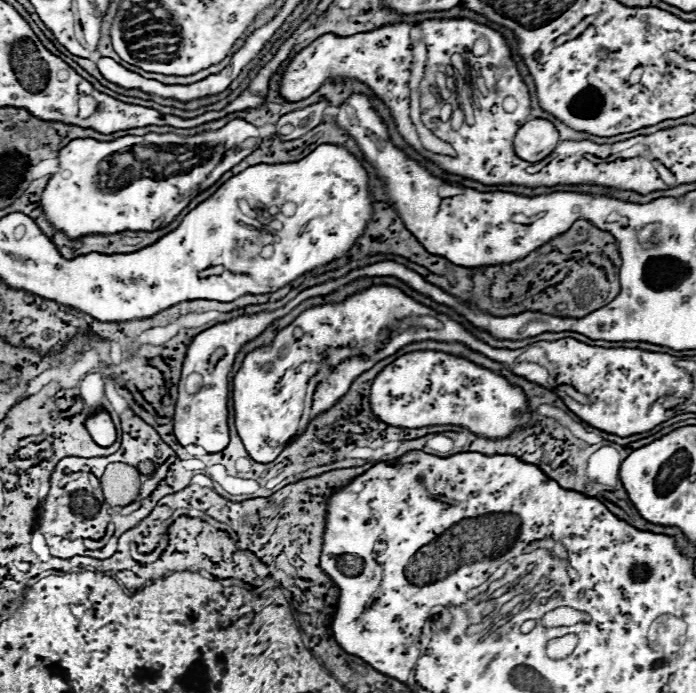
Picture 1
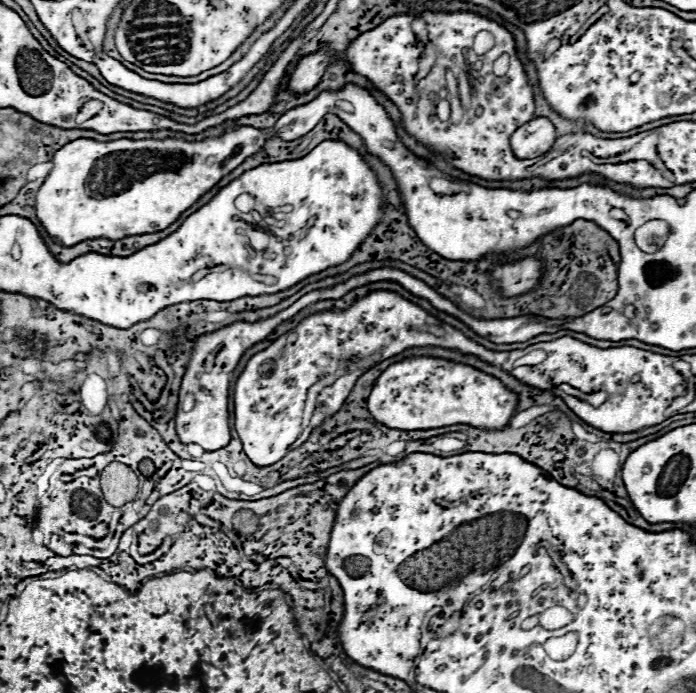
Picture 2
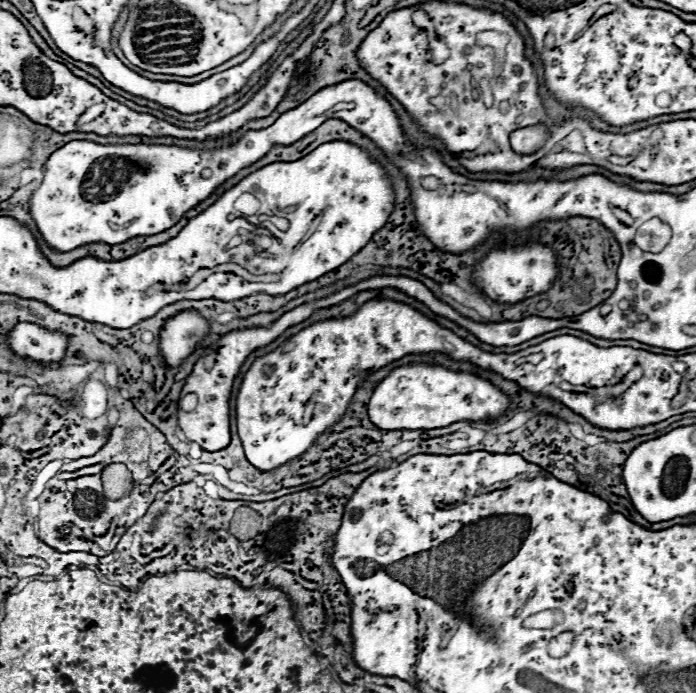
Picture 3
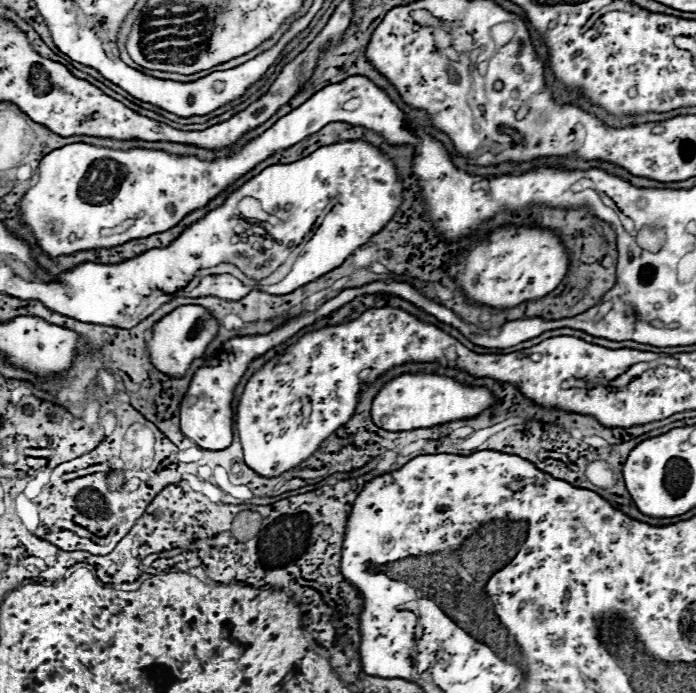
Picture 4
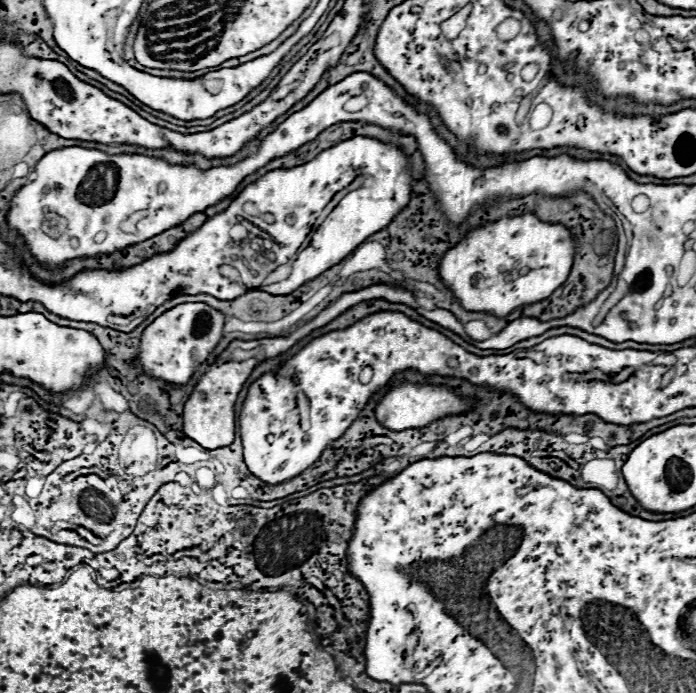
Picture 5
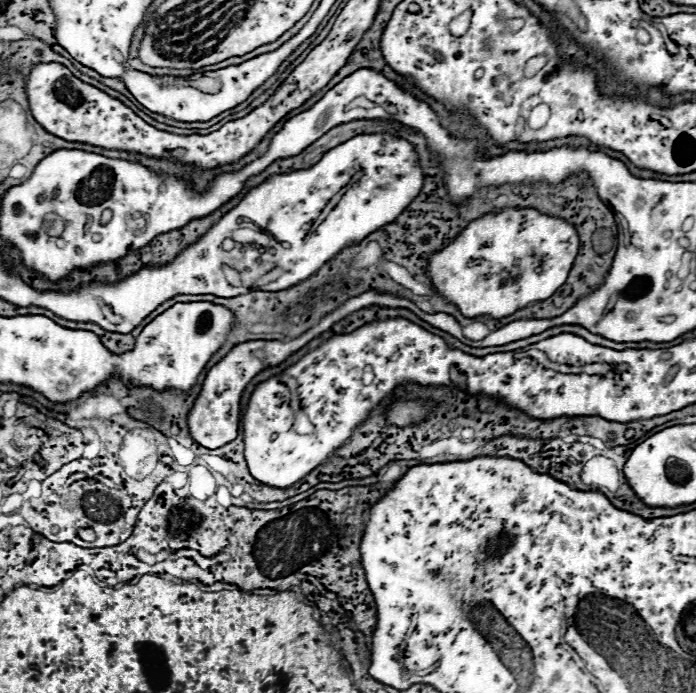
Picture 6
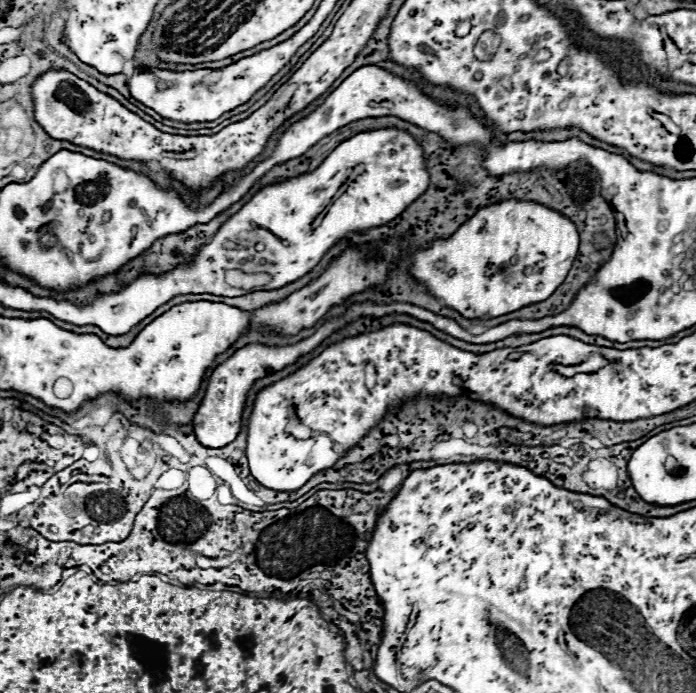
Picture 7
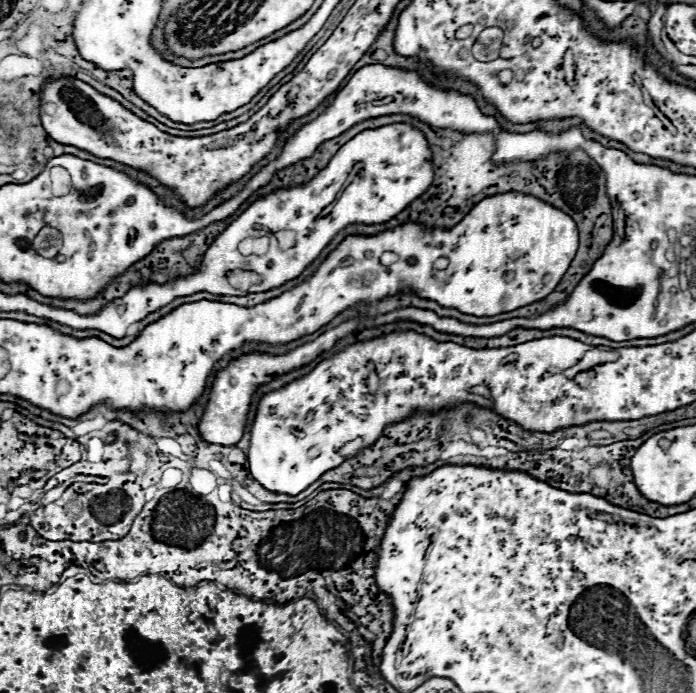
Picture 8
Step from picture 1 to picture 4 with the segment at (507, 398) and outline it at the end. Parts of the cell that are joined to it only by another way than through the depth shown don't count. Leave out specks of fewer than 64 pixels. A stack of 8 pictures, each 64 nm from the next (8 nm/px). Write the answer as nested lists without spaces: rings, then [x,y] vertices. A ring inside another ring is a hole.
[[[402,374],[386,382],[386,386],[374,398],[372,420],[376,426],[390,432],[416,430],[416,428],[428,428],[428,426],[436,426],[436,424],[444,424],[452,420],[478,416],[482,410],[490,408],[494,402],[496,400],[486,388],[468,388],[458,384],[452,378],[436,376],[436,374]]]

